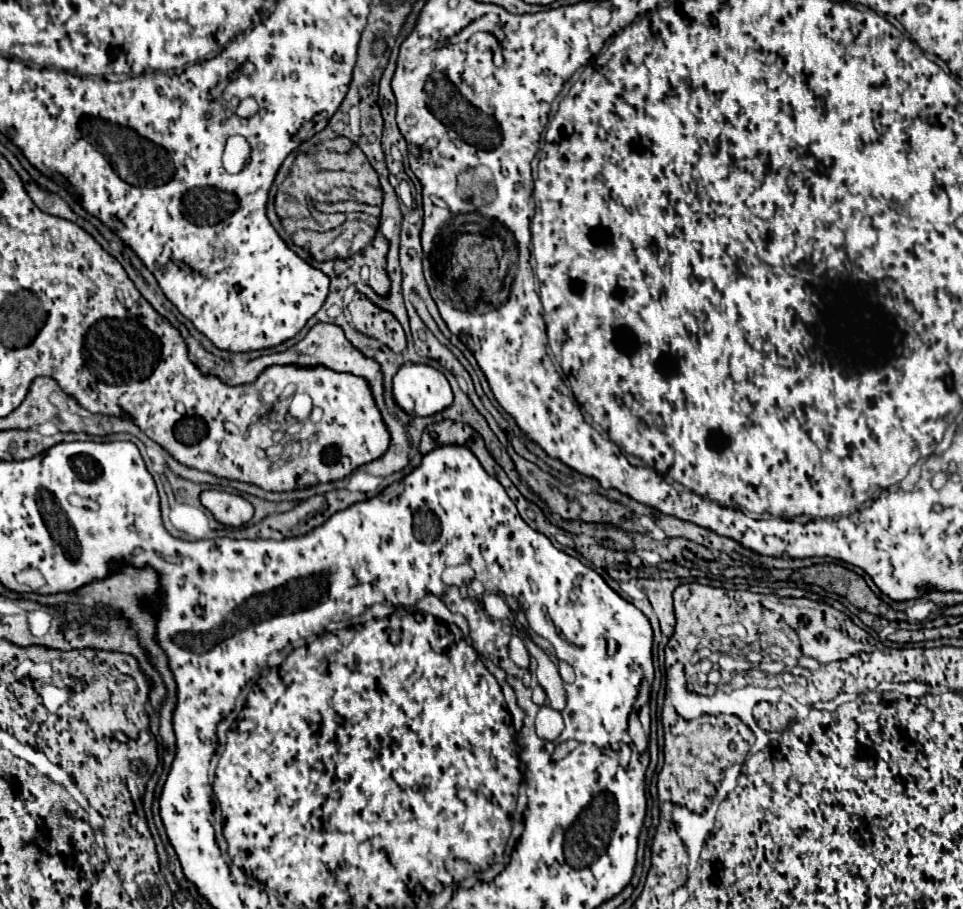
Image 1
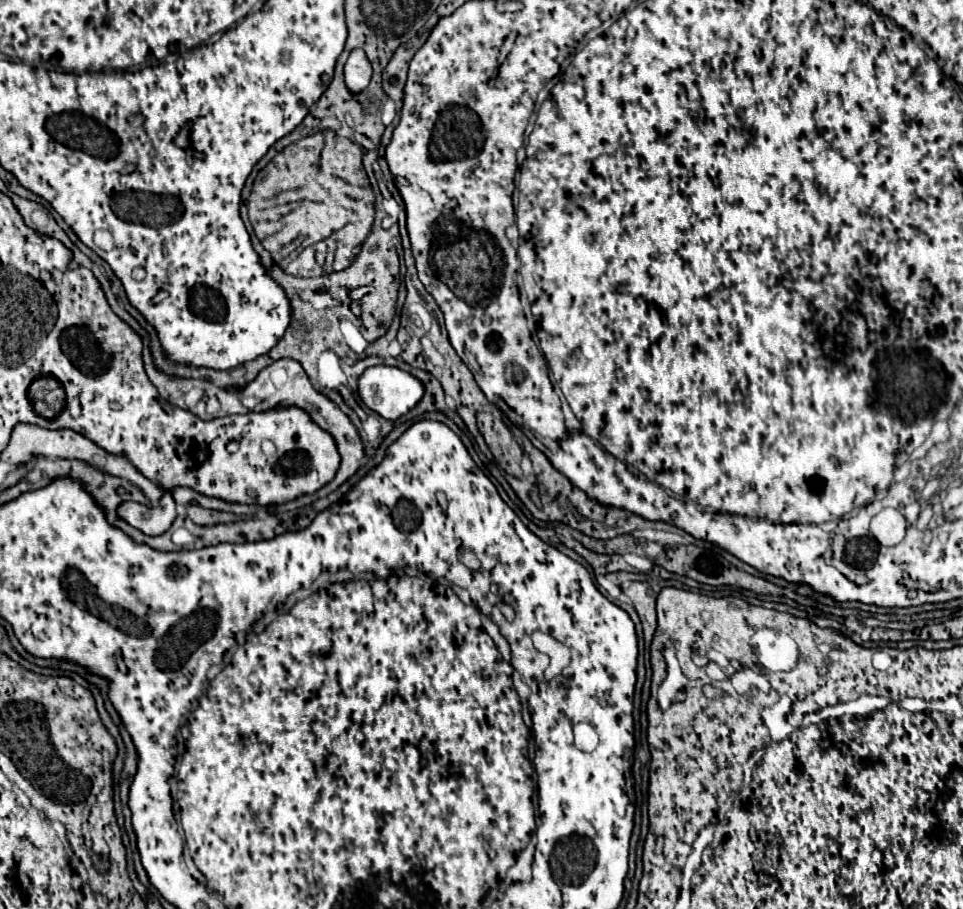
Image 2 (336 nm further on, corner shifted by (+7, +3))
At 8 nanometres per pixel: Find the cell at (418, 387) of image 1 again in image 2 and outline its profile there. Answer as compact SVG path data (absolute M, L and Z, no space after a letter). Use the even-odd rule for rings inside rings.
M377 365L369 367L359 377L357 393L371 411L381 415L383 419L395 421L419 403L423 387L421 381L407 371Z

